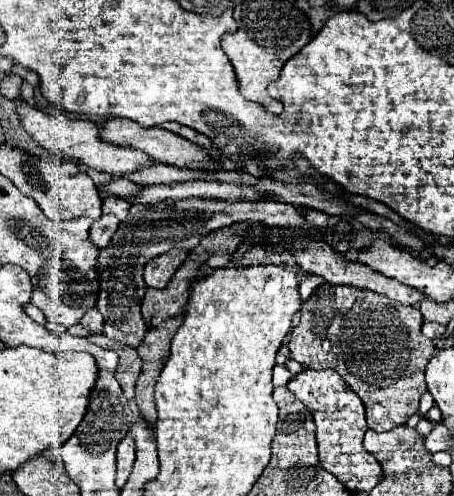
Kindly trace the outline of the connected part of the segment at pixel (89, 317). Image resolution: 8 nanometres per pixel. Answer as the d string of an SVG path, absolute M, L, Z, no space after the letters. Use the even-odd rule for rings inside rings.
M93 308L93 310L89 310L89 312L81 318L81 324L83 324L89 332L93 332L93 334L103 334L105 318L103 318L103 314L99 314L97 308Z

